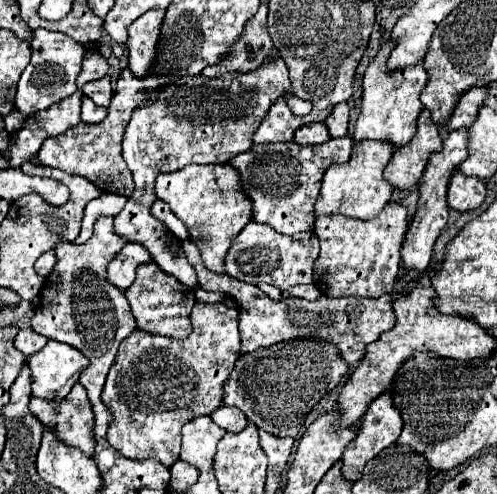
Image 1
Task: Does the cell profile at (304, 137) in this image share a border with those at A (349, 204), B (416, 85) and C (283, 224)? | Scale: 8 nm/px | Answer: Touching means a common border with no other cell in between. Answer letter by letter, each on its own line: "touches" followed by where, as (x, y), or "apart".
A: apart
B: apart
C: touches (311, 144)

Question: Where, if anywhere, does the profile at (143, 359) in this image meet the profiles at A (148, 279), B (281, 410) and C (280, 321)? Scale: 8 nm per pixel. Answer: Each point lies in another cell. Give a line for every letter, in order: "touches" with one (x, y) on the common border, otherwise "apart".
A: touches (168, 336)
B: touches (228, 377)
C: touches (238, 327)

